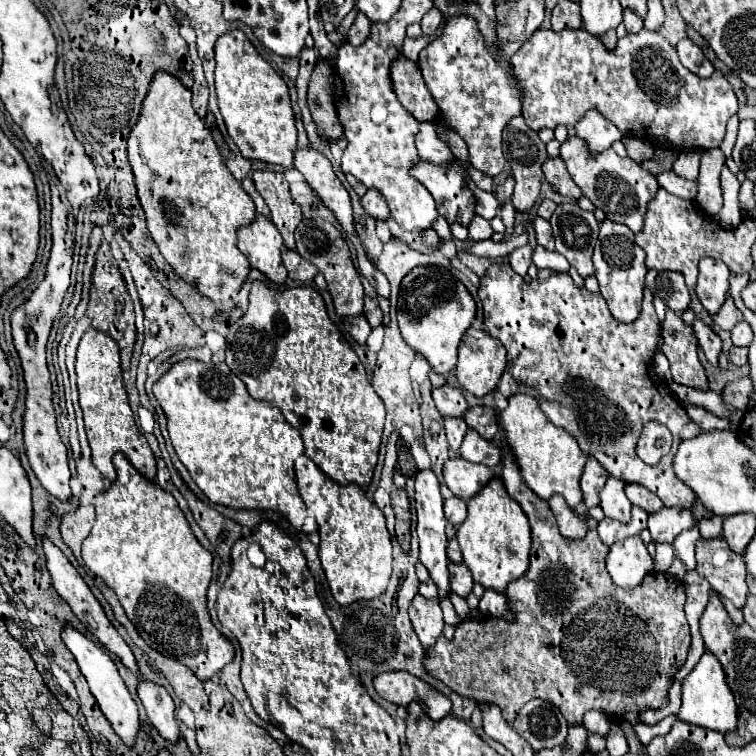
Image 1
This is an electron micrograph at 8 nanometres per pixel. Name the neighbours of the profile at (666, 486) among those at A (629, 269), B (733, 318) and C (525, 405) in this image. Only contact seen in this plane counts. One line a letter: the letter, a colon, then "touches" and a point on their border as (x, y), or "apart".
A: touches (612, 314)
B: apart
C: touches (584, 451)

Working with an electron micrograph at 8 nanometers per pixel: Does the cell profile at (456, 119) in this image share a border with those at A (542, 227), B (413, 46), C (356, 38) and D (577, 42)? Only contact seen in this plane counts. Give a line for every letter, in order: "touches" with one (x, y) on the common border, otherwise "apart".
A: apart
B: touches (425, 45)
C: apart
D: touches (521, 105)

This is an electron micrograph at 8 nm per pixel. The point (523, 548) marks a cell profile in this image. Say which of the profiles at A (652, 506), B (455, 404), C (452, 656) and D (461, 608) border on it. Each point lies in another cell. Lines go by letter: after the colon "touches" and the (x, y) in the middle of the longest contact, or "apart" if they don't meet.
A: apart
B: apart
C: touches (529, 528)
D: apart

